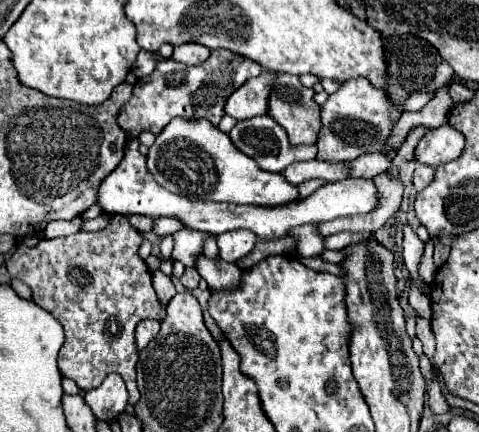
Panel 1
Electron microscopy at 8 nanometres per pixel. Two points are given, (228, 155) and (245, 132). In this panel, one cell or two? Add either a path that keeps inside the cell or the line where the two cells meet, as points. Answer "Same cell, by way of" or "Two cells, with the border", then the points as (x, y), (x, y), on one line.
Two cells, with the border (229, 133), (234, 146), (240, 152), (253, 158), (253, 161), (256, 161), (262, 170), (281, 173)

